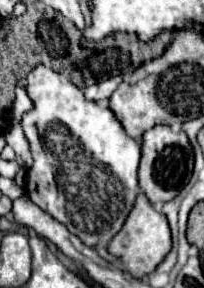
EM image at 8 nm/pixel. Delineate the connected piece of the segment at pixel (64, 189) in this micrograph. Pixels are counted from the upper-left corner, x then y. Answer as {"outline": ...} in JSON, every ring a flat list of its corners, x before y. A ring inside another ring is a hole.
{"outline":[[37,65,25,77,25,91,33,101,33,109,27,111,21,119,33,153,33,167,27,171,25,193,35,205,63,223,69,233,79,237,85,245,93,247,97,243,109,243,119,233,125,217,133,207,135,197,139,195,137,165,141,157,141,143,137,139,125,137,121,123,117,117,113,117,113,111,109,107,87,101,83,97,83,89,45,65]]}

